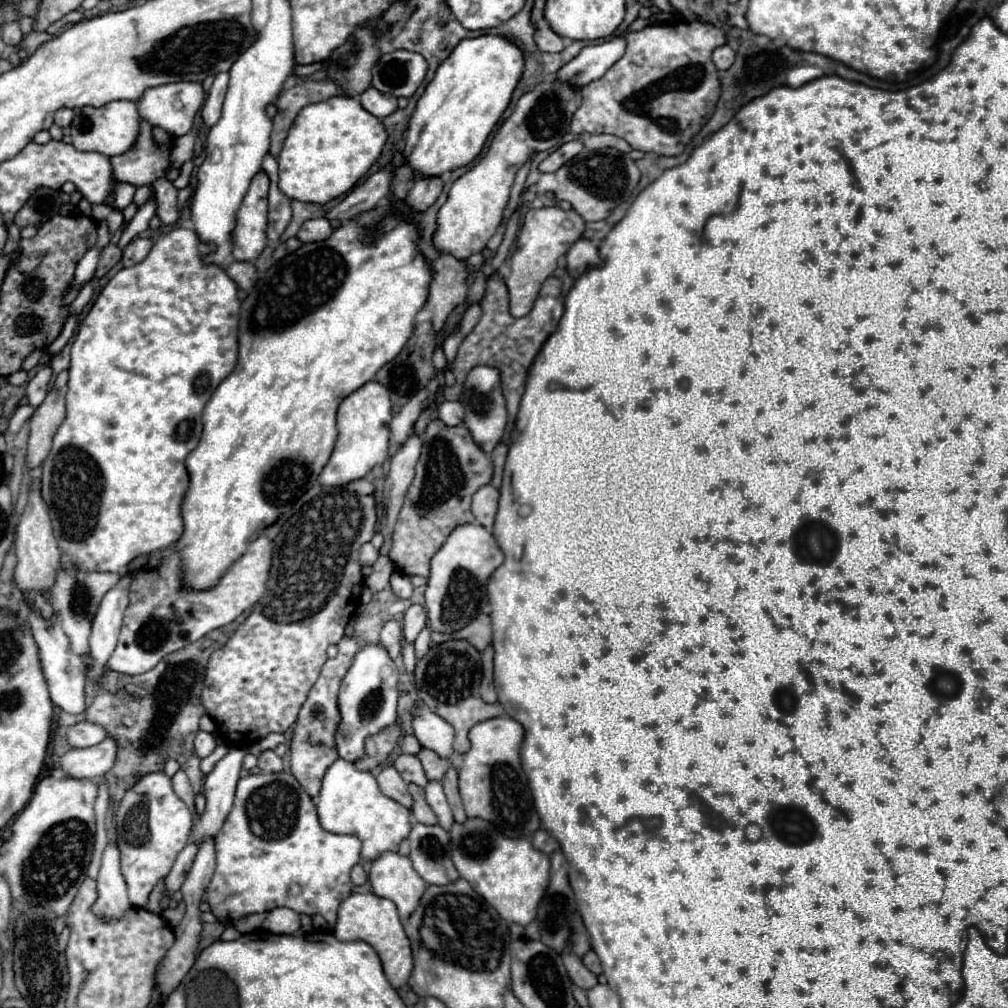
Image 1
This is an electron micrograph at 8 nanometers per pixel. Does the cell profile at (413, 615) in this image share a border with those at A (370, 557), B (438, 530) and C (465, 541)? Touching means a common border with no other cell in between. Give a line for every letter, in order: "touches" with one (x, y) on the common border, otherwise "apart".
A: apart
B: apart
C: touches (426, 613)

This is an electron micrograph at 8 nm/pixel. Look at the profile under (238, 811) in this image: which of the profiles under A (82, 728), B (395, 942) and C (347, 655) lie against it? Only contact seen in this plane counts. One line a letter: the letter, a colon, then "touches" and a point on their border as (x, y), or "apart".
A: apart
B: touches (338, 909)
C: touches (300, 784)

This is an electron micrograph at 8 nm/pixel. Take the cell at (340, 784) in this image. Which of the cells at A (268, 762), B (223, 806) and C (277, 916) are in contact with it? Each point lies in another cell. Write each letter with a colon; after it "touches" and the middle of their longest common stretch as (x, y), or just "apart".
A: apart
B: apart
C: apart

